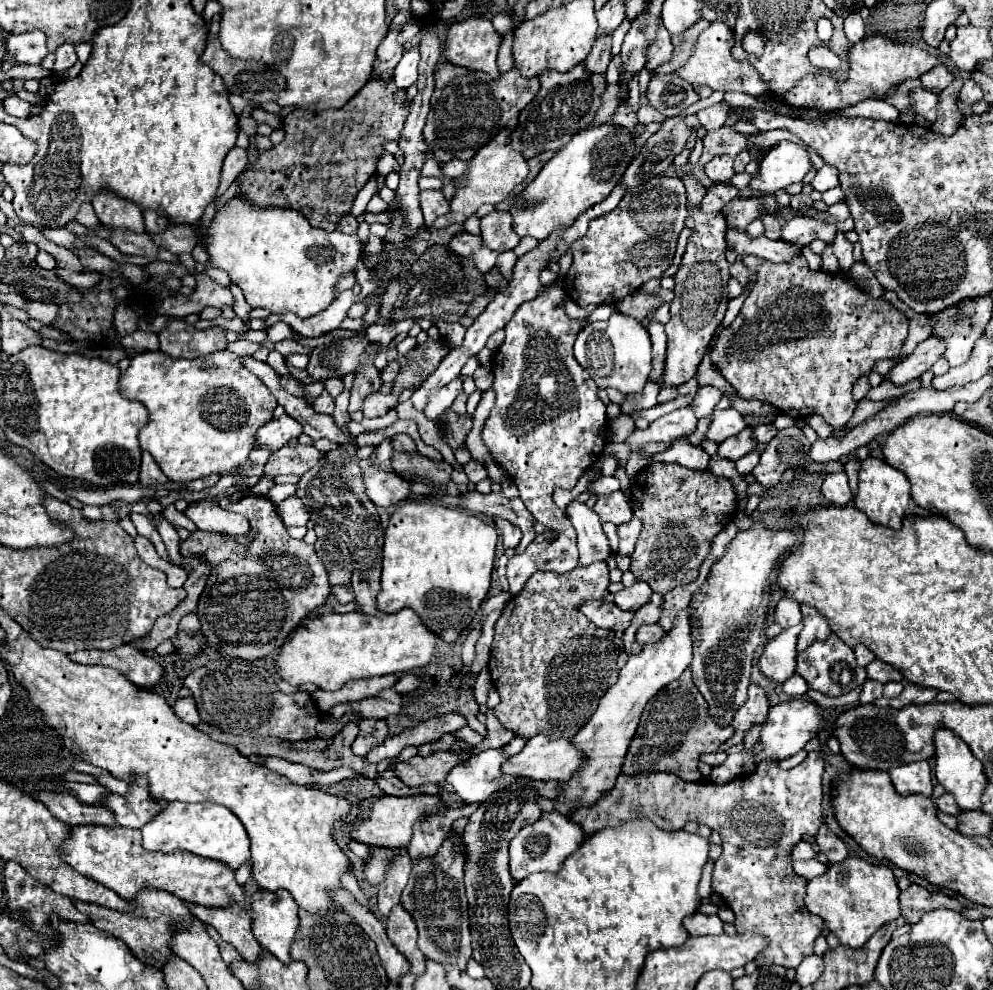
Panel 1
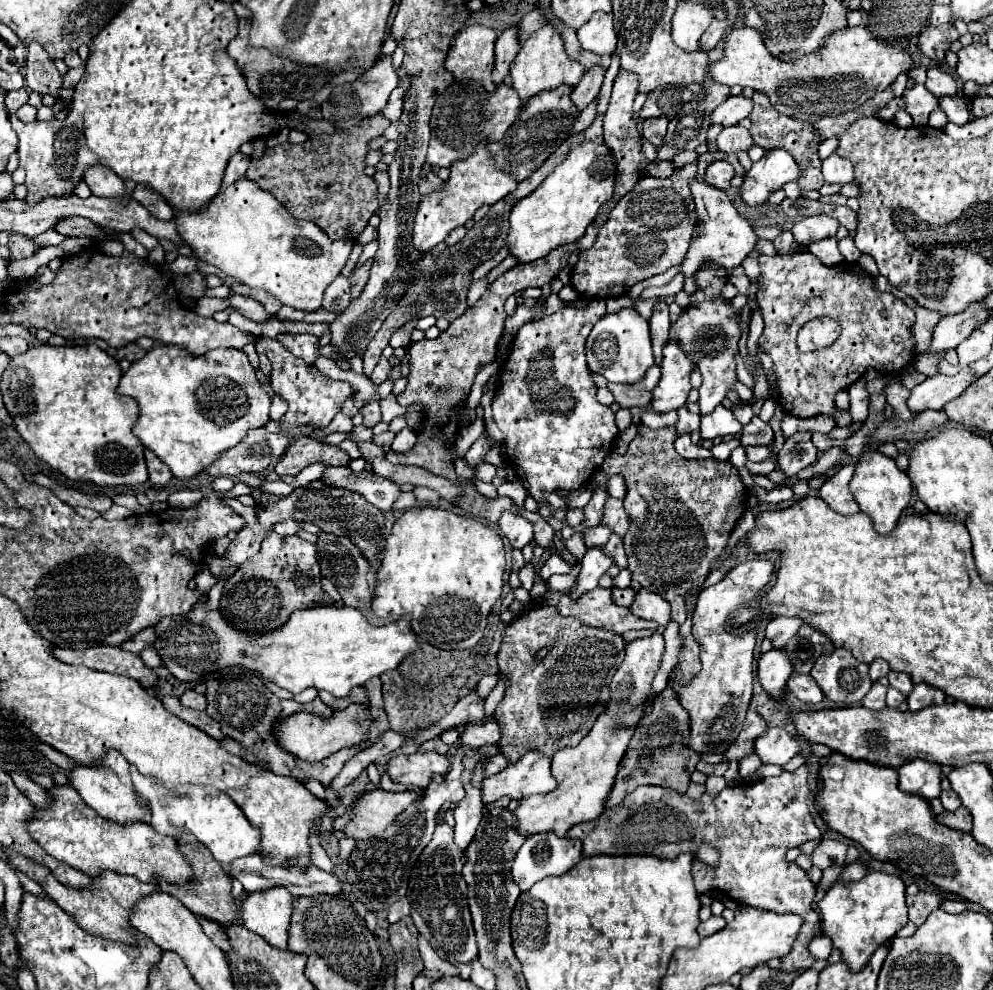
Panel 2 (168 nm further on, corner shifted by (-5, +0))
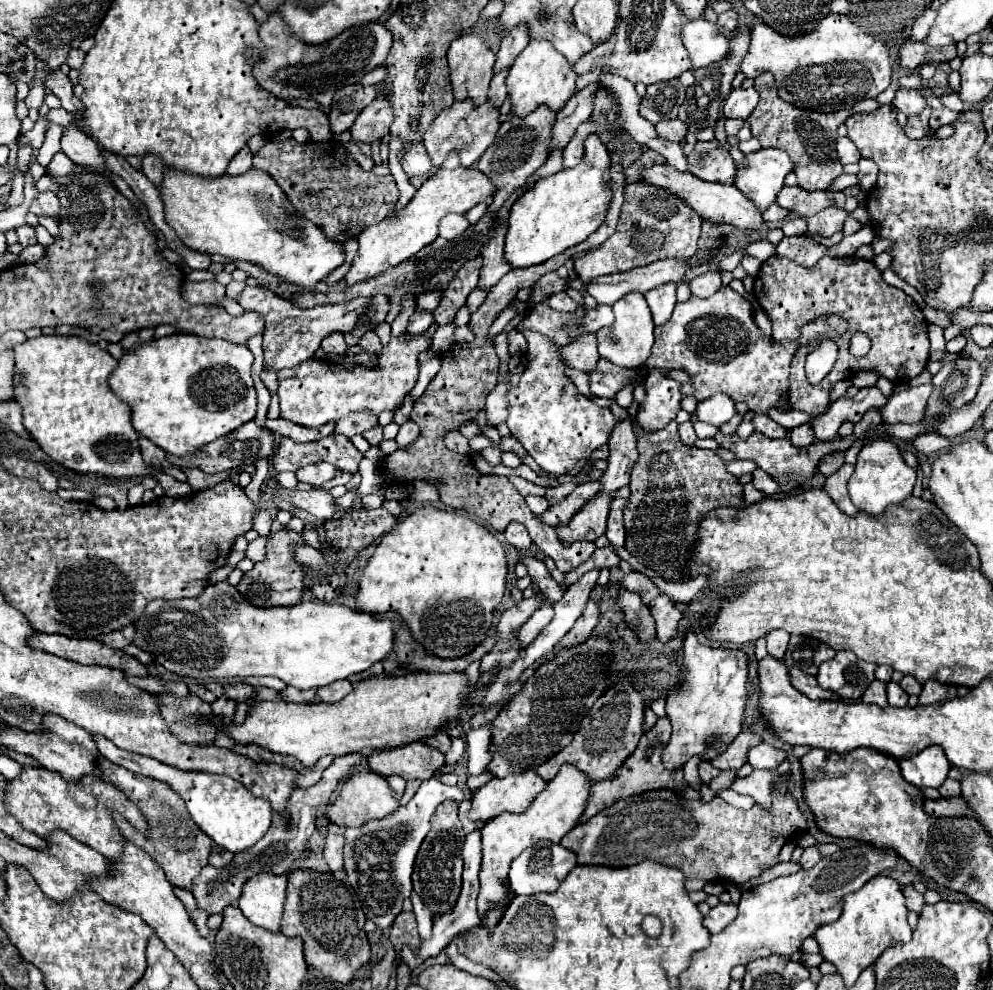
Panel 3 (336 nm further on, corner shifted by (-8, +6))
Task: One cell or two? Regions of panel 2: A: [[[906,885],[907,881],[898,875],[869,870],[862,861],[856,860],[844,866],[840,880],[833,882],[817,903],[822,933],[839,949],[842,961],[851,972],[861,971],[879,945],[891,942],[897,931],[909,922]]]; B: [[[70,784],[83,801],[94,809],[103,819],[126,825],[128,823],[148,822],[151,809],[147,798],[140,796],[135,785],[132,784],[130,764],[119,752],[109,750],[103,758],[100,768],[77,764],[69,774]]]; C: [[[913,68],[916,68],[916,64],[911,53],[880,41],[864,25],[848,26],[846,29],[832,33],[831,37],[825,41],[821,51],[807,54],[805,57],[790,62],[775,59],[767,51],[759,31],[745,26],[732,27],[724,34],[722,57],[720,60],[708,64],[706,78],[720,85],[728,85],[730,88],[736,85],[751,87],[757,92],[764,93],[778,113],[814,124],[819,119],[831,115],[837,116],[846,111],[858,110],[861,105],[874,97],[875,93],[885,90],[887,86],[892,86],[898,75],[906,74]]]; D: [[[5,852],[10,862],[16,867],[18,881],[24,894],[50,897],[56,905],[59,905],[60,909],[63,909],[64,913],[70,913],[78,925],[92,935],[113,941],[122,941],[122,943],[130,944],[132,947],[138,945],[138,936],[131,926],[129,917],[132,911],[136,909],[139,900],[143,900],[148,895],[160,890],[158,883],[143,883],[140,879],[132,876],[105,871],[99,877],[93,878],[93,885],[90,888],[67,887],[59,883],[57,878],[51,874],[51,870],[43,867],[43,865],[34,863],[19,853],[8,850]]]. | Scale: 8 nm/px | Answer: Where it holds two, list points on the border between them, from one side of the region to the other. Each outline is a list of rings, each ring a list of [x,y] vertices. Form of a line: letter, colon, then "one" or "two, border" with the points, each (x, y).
A: two, border (868, 869), (858, 879), (840, 880)
B: one
C: one
D: two, border (17, 873), (19, 871), (24, 872), (30, 876), (43, 889), (46, 895)

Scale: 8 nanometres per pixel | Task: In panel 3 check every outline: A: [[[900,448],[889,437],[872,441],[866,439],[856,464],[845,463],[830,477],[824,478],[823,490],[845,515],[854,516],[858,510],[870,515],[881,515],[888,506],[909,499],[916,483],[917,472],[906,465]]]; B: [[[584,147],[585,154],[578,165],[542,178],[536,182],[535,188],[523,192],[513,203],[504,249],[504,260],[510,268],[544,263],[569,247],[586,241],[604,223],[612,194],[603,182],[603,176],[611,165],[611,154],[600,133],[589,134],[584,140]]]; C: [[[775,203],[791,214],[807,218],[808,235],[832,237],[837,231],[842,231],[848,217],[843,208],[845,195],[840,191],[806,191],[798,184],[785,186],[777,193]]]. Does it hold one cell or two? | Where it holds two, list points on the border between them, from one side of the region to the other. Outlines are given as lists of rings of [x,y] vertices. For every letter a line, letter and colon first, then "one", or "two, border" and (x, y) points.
A: two, border (855, 465), (846, 488), (849, 499), (858, 509)
B: one
C: two, border (842, 208), (827, 206), (807, 218)

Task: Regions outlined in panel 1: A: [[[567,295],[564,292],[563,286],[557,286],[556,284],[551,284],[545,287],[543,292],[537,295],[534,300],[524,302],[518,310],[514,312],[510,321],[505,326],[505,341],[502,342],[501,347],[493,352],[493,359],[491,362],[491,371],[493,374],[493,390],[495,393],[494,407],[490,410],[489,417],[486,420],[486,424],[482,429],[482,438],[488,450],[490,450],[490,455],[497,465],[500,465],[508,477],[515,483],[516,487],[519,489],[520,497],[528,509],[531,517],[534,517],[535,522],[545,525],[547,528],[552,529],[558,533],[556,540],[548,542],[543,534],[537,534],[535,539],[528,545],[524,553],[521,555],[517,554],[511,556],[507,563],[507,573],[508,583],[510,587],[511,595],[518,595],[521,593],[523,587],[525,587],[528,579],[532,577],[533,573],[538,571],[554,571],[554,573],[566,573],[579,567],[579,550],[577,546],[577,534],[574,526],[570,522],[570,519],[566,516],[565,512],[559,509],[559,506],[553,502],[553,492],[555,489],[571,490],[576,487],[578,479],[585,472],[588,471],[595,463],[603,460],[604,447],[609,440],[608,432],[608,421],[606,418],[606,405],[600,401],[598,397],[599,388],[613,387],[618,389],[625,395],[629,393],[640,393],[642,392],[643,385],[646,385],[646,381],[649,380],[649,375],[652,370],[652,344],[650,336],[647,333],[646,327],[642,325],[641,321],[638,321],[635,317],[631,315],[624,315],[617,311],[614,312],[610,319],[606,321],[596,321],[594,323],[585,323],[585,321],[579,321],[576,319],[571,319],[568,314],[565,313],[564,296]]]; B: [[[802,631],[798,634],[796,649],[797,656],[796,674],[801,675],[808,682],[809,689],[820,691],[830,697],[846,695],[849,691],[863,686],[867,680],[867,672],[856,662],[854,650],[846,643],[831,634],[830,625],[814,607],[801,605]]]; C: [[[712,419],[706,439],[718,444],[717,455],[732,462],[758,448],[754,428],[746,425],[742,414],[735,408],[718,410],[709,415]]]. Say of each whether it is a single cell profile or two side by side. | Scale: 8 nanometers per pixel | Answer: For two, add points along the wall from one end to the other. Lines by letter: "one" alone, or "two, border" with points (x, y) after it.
A: two, border (584, 322), (575, 337), (572, 351), (575, 359), (598, 388)
B: two, border (830, 633), (824, 640), (814, 642), (799, 654)
C: two, border (747, 426), (736, 434), (728, 436), (718, 444)

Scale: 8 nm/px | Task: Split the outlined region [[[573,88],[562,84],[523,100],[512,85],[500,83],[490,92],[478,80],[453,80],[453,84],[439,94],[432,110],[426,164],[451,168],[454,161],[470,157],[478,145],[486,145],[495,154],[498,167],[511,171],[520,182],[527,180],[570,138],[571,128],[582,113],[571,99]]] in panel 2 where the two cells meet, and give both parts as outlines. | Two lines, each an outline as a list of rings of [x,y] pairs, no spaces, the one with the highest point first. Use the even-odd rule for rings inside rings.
[[[453,80],[453,84],[447,87],[446,91],[439,94],[435,101],[434,109],[430,118],[430,143],[426,154],[428,166],[451,168],[454,161],[460,161],[470,157],[478,145],[486,145],[492,142],[503,140],[504,133],[519,118],[520,110],[523,109],[526,100],[520,99],[512,85],[500,83],[495,91],[490,92],[480,84],[478,80]]]
[[[562,84],[526,100],[519,118],[516,118],[515,123],[504,133],[503,140],[486,144],[487,149],[495,154],[498,167],[511,171],[520,182],[527,180],[551,153],[562,146],[561,143],[570,138],[571,128],[582,113],[571,99],[573,88],[572,85]]]

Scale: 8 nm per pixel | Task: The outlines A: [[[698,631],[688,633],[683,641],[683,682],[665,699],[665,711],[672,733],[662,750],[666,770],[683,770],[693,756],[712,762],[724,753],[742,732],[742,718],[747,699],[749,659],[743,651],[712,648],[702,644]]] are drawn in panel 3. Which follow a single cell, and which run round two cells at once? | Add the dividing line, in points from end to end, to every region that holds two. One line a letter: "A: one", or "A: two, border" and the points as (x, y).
A: one

